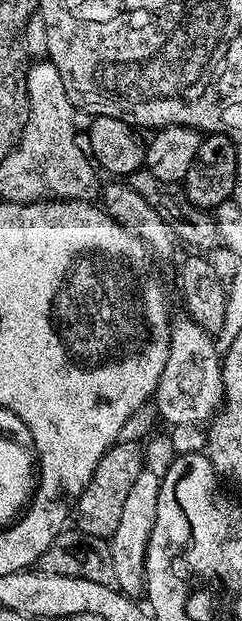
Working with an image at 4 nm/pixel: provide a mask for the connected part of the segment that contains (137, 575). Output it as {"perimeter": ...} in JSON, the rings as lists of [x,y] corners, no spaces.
{"perimeter":[[[144,469],[137,473],[137,481],[129,488],[125,506],[121,512],[121,521],[113,529],[111,538],[111,556],[113,557],[113,577],[115,586],[124,595],[139,597],[144,594],[147,578],[145,577],[145,553],[149,545],[149,533],[153,531],[153,521],[157,519],[157,497],[161,493],[161,475],[157,470]]]}

